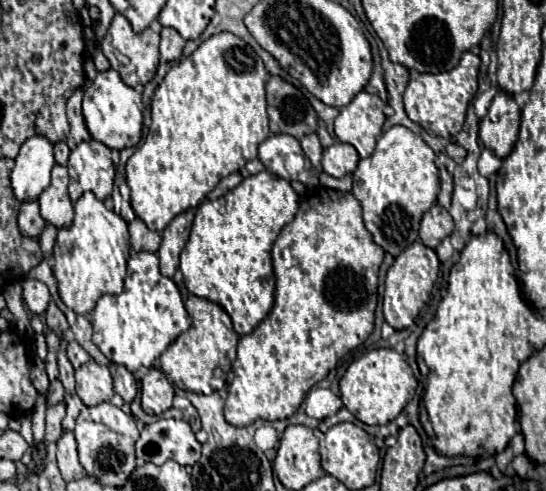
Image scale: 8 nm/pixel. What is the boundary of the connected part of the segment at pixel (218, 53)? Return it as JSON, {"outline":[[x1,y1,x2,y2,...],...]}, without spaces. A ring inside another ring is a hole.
{"outline":[[230,32,210,36,196,52,170,68,152,96,152,124,148,136,126,162,130,204,150,230,162,232,176,214,188,210,188,206,198,206,222,178,238,172,248,160,257,158,258,144,270,136,264,96,266,80,268,74,260,56,252,46]]}

